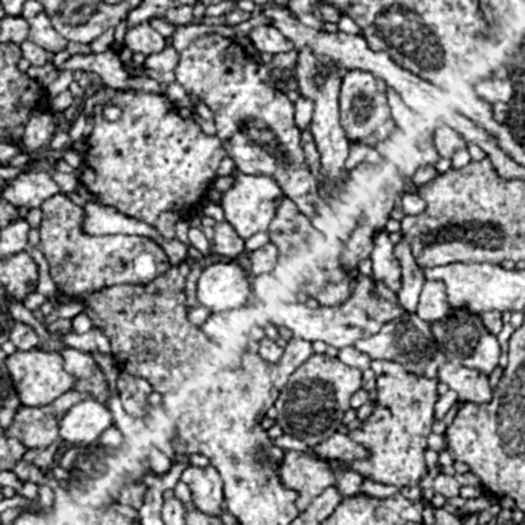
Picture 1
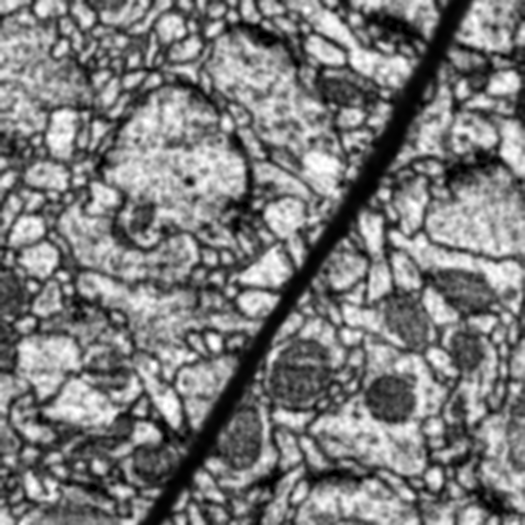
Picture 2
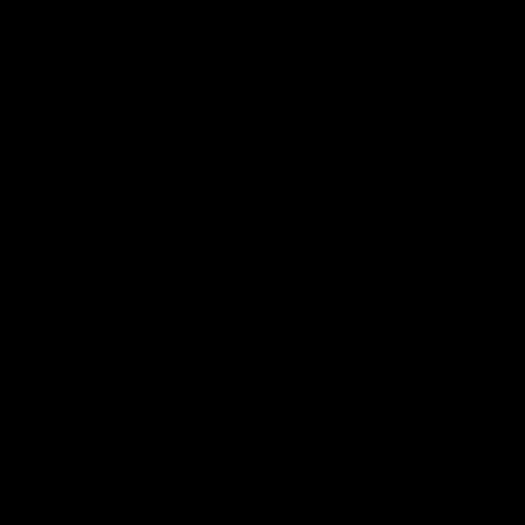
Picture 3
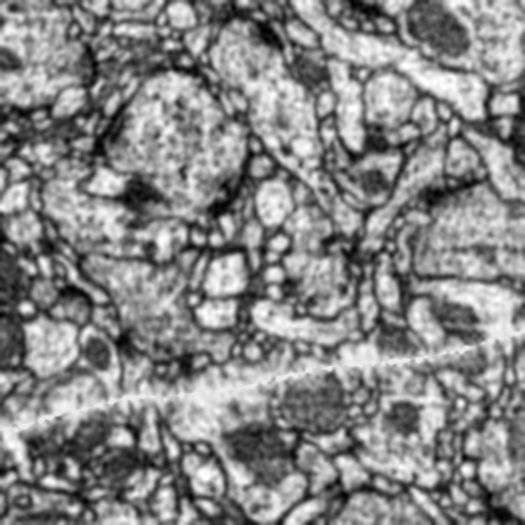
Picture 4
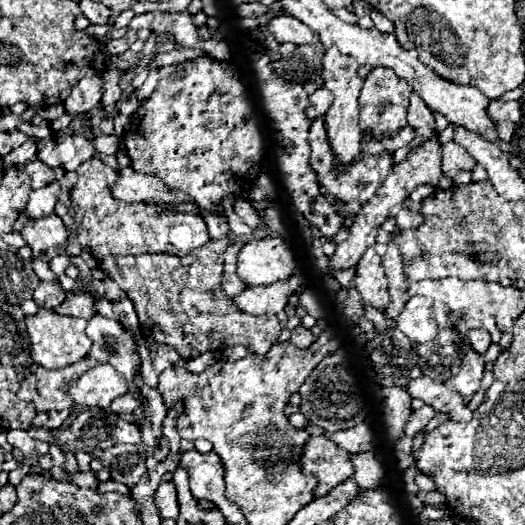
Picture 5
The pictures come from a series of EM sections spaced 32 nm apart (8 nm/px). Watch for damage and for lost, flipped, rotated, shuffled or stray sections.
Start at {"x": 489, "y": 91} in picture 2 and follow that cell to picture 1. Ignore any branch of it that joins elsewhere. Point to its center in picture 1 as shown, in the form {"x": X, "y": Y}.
{"x": 493, "y": 92}

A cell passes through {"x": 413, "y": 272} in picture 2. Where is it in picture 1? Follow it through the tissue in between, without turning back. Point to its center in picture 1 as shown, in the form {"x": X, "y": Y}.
{"x": 387, "y": 268}

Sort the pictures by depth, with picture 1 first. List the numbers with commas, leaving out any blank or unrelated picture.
1, 5, 4, 2

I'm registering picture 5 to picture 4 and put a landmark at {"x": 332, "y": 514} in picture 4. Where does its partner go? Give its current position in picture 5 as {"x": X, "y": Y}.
{"x": 344, "y": 513}

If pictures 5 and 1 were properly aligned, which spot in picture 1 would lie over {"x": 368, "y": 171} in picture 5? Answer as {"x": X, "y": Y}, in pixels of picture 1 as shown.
{"x": 363, "y": 175}

